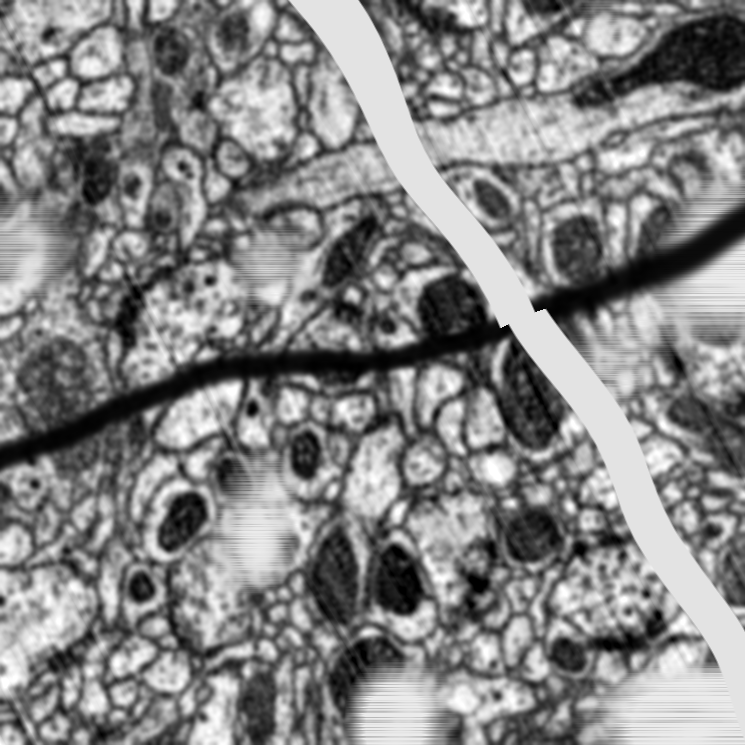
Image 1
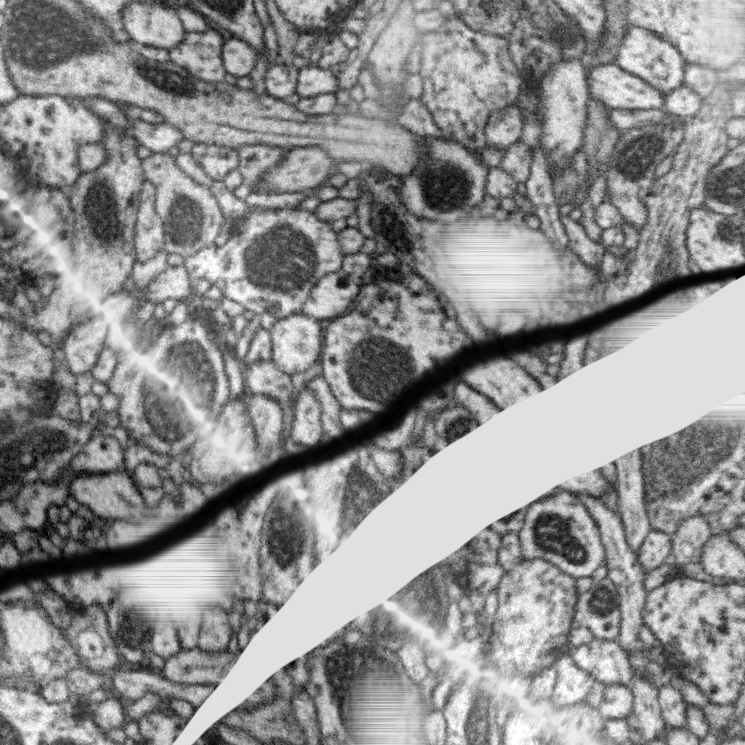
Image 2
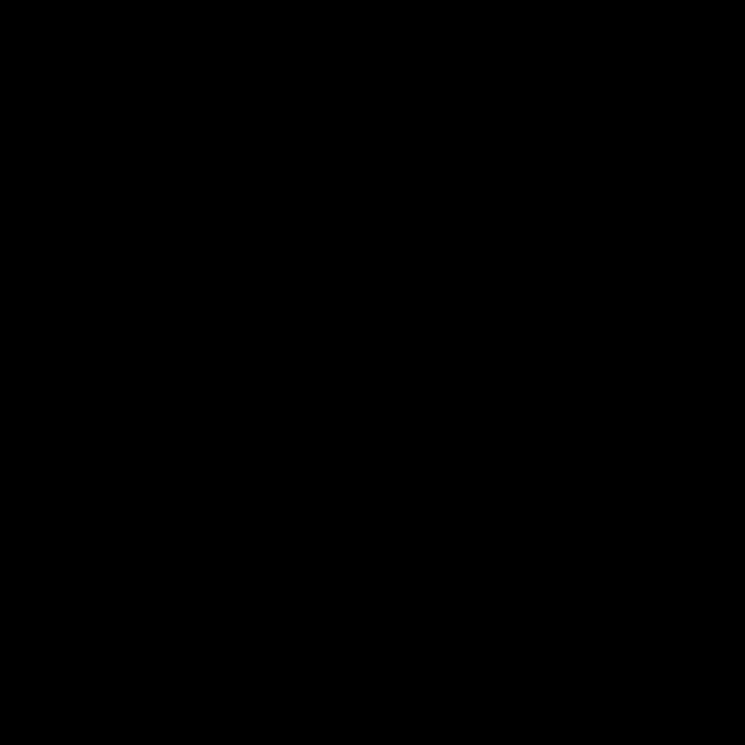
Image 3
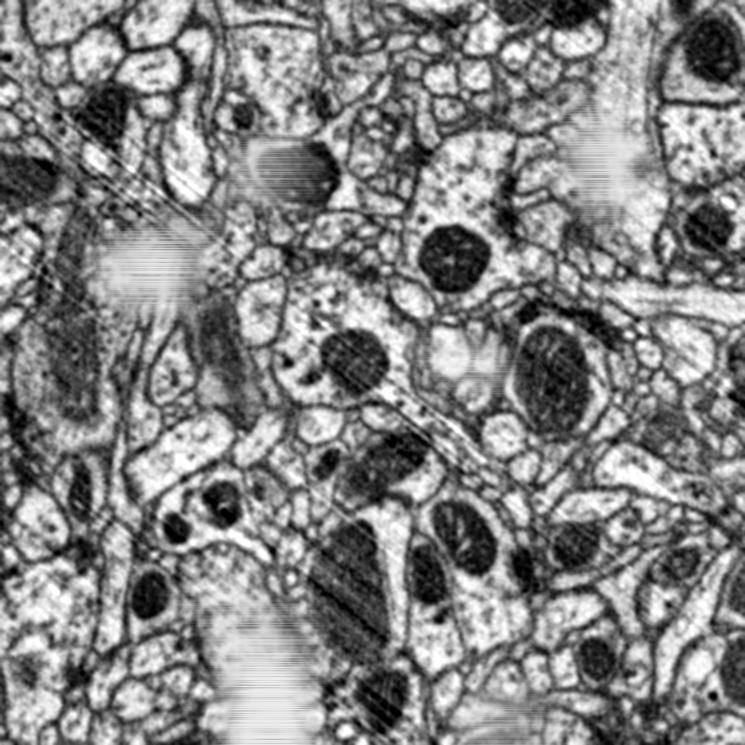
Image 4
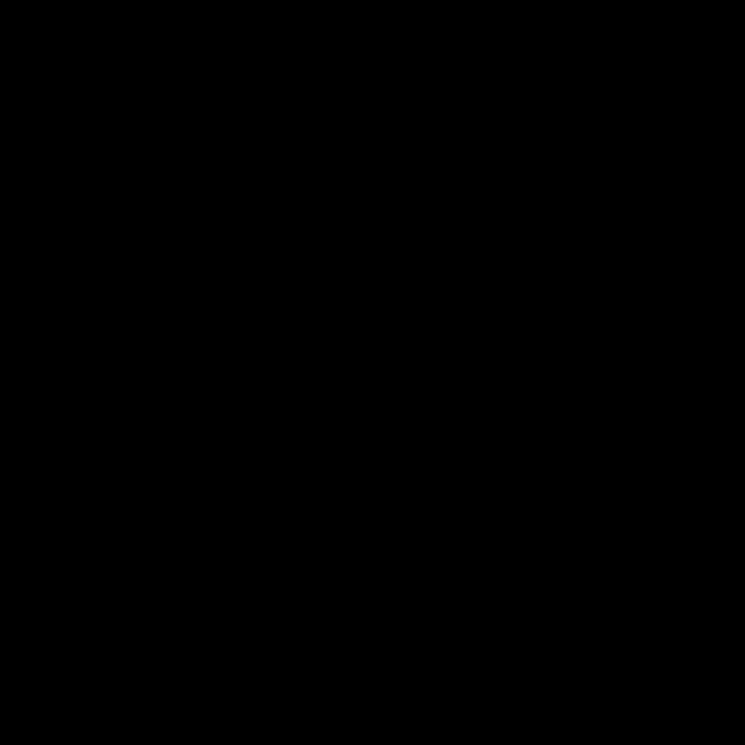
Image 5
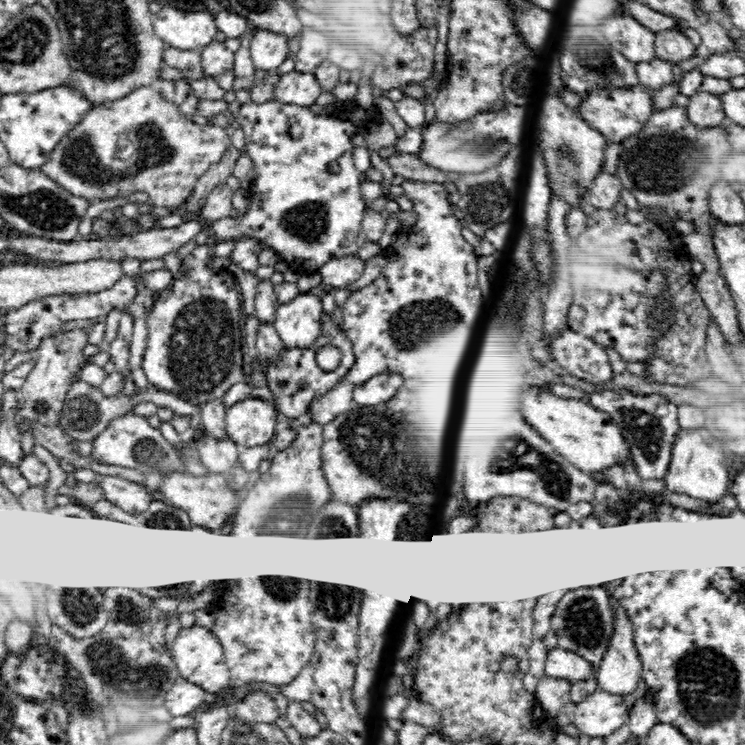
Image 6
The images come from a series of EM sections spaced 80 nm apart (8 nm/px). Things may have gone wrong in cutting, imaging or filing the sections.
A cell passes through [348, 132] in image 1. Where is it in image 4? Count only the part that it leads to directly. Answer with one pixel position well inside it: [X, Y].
[336, 6]

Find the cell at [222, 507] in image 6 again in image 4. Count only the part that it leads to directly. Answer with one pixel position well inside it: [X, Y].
[586, 506]

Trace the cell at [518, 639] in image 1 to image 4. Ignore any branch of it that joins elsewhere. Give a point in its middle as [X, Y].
[535, 665]

